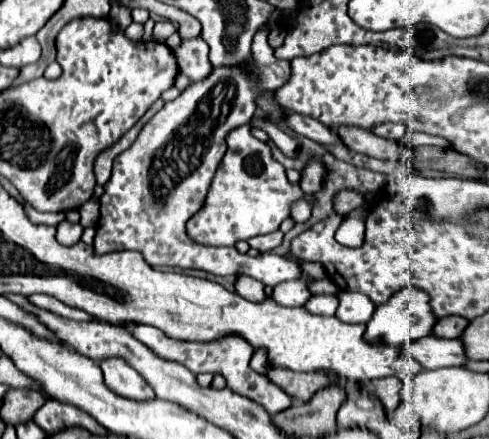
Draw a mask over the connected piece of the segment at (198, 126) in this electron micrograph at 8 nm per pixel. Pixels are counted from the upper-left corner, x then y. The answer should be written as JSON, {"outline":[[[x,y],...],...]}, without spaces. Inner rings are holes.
{"outline":[[[260,27],[254,35],[251,52],[253,57],[252,69],[246,70],[246,65],[240,67],[220,67],[214,69],[204,81],[190,83],[174,101],[166,103],[140,131],[138,139],[114,159],[114,169],[110,181],[104,185],[104,195],[100,197],[100,221],[96,225],[94,249],[96,253],[110,253],[110,251],[140,251],[148,265],[170,265],[182,269],[202,269],[214,275],[248,275],[264,285],[278,285],[288,279],[296,279],[302,275],[300,265],[288,261],[274,253],[264,253],[258,257],[242,255],[236,247],[208,247],[192,241],[186,233],[186,223],[194,217],[202,207],[212,183],[212,177],[226,153],[224,137],[252,119],[256,111],[256,97],[264,91],[274,91],[288,81],[290,62],[277,59],[274,49],[267,43],[270,27]]]}

